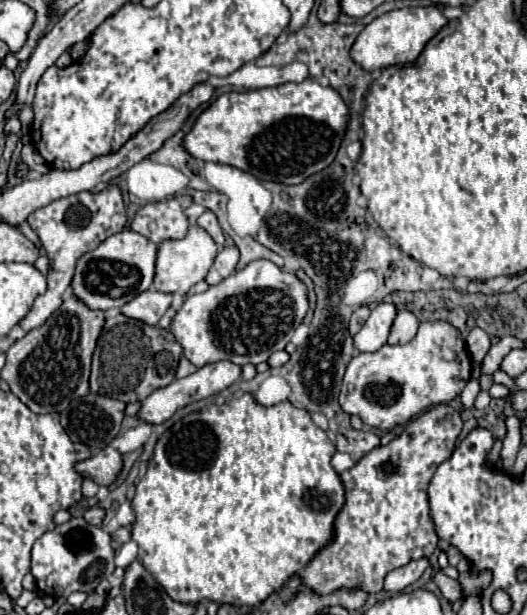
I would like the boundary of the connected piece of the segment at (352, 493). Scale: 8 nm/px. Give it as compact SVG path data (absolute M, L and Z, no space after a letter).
M442 403L418 415L388 445L366 453L354 469L344 471L346 505L338 513L336 535L306 569L300 579L316 595L330 595L340 589L382 591L384 577L412 559L430 557L438 547L438 535L430 517L428 485L438 465L448 461L462 433L462 419L456 409Z

